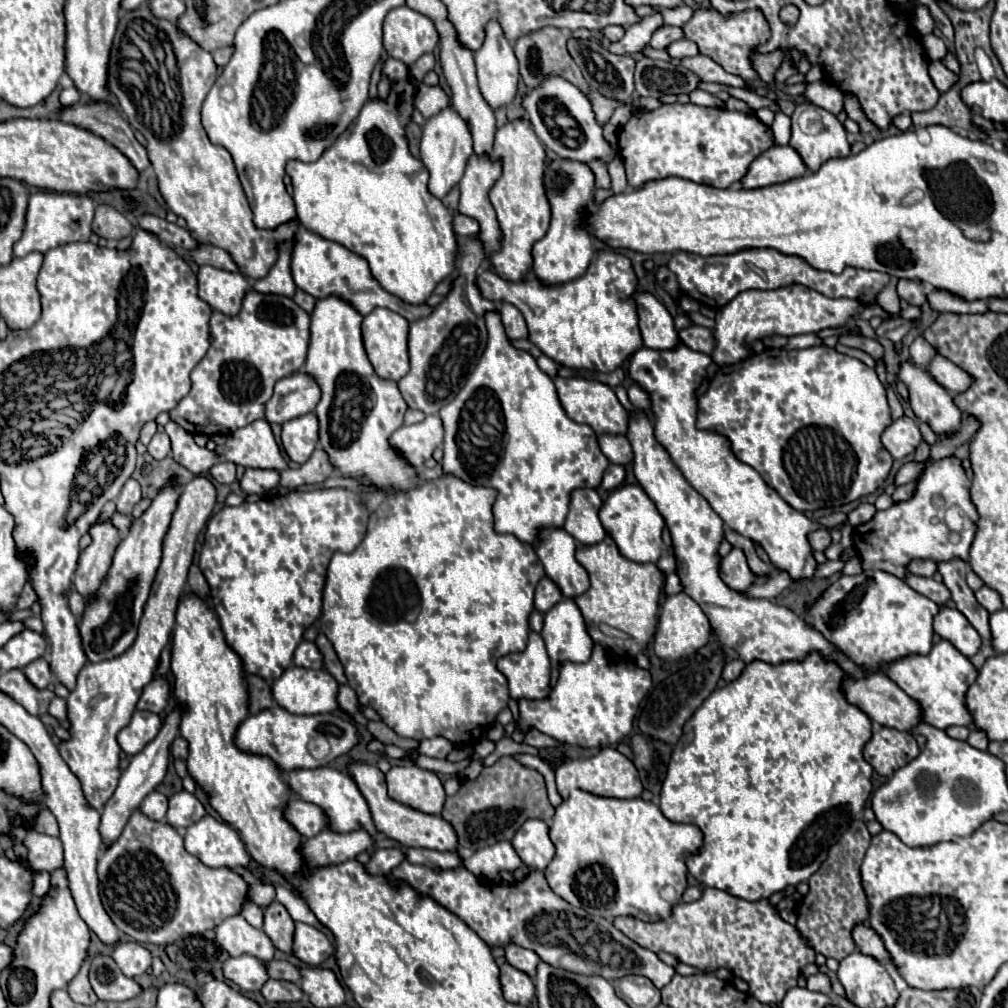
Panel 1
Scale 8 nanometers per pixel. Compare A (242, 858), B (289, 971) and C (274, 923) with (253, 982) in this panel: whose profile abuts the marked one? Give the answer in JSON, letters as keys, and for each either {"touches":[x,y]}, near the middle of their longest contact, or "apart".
{"A":"apart","B":{"touches":[266,971]},"C":"apart"}

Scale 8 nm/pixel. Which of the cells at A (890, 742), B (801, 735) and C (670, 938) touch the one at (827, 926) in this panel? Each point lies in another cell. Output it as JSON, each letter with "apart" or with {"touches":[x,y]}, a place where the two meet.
{"A":"apart","B":{"touches":[831,846]},"C":{"touches":[805,938]}}

